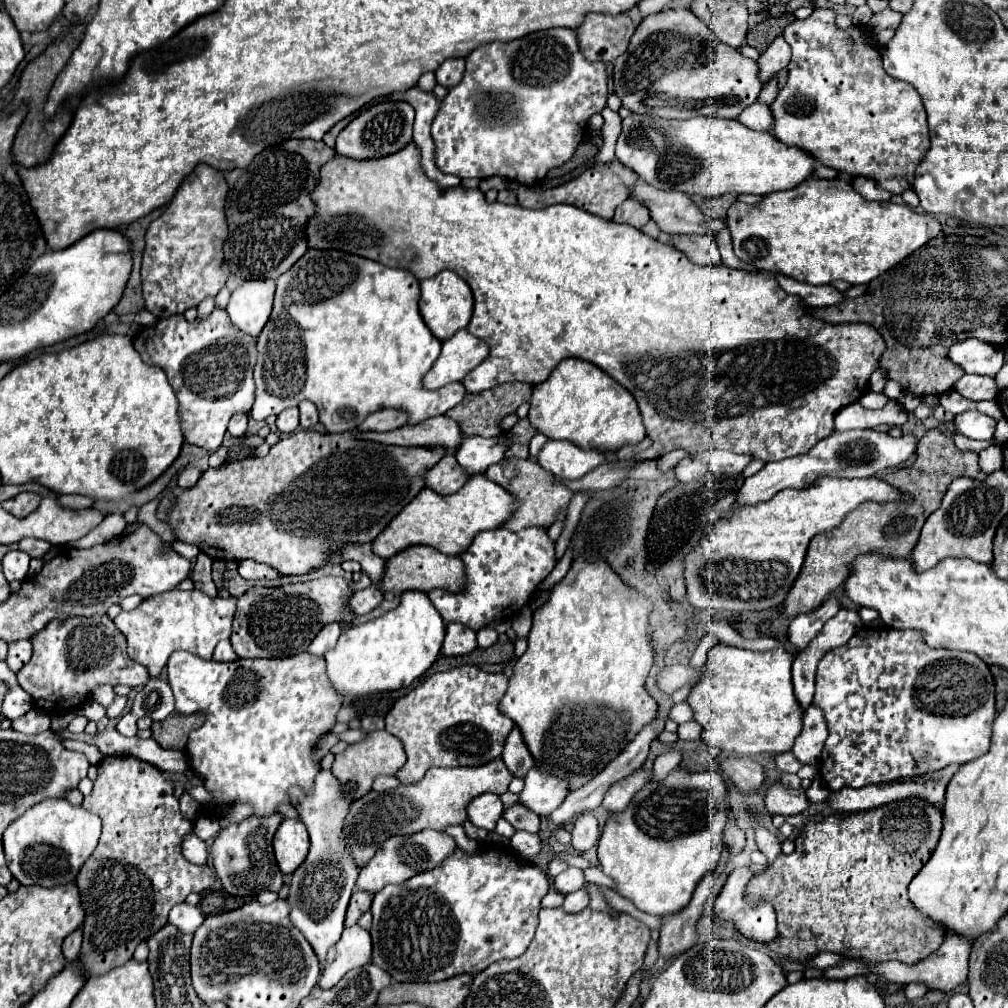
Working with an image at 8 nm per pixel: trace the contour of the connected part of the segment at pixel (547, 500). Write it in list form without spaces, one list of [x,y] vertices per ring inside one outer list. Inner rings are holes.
[[[503,458],[501,462],[493,464],[487,468],[485,476],[489,480],[493,480],[495,484],[499,484],[501,488],[505,488],[507,492],[511,492],[517,500],[517,508],[511,516],[511,520],[507,520],[507,524],[503,524],[505,530],[511,532],[519,532],[523,528],[529,526],[543,526],[549,528],[555,522],[555,516],[561,508],[565,508],[569,504],[569,500],[573,498],[573,492],[563,486],[563,484],[555,484],[553,482],[553,474],[543,470],[537,462],[533,462],[531,458],[527,460],[515,460],[515,458]]]

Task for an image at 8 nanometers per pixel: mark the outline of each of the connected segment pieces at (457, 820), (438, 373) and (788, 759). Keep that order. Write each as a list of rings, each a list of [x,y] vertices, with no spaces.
[[[495,760],[493,764],[483,764],[479,768],[429,768],[417,784],[401,784],[387,792],[369,792],[367,796],[355,800],[345,820],[345,836],[347,846],[357,862],[357,866],[365,866],[371,856],[377,852],[379,844],[395,834],[413,834],[425,828],[443,830],[451,824],[463,824],[467,820],[467,804],[485,794],[503,794],[507,792],[509,782],[513,780],[511,772],[503,764],[503,760]]]
[[[459,330],[443,342],[439,358],[423,378],[423,386],[427,390],[435,390],[451,382],[461,382],[487,358],[487,354],[489,346],[483,340],[469,334],[469,330]]]
[[[791,751],[776,755],[775,762],[777,768],[785,774],[796,774],[803,766]]]

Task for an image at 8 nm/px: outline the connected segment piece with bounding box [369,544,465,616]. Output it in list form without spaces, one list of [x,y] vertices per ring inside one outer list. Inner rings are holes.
[[[409,546],[407,550],[397,552],[395,556],[391,556],[385,564],[385,574],[381,578],[381,592],[383,592],[383,602],[379,604],[379,608],[371,610],[369,614],[373,616],[381,616],[387,610],[395,608],[399,604],[399,596],[405,590],[421,590],[421,592],[429,592],[433,588],[447,588],[451,592],[459,592],[459,588],[463,588],[463,576],[465,576],[465,568],[463,562],[459,560],[459,556],[445,556],[437,550],[433,550],[431,546]]]

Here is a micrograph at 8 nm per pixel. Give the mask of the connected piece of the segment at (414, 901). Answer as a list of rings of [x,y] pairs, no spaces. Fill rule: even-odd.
[[[481,846],[473,854],[467,854],[461,848],[457,848],[457,852],[451,854],[447,860],[443,860],[443,864],[439,864],[435,870],[413,876],[411,880],[407,880],[403,884],[387,884],[387,888],[383,888],[375,894],[373,904],[371,904],[371,914],[373,914],[373,924],[371,924],[373,964],[383,968],[385,972],[389,972],[391,978],[397,980],[397,982],[439,982],[439,980],[447,980],[447,978],[457,976],[457,974],[479,974],[489,964],[493,964],[495,960],[501,960],[501,958],[517,958],[527,950],[527,946],[529,946],[529,942],[535,934],[541,898],[549,892],[549,888],[551,888],[551,880],[541,866],[521,860],[515,852],[511,852],[505,846],[503,846],[503,850],[493,848],[493,846]]]

